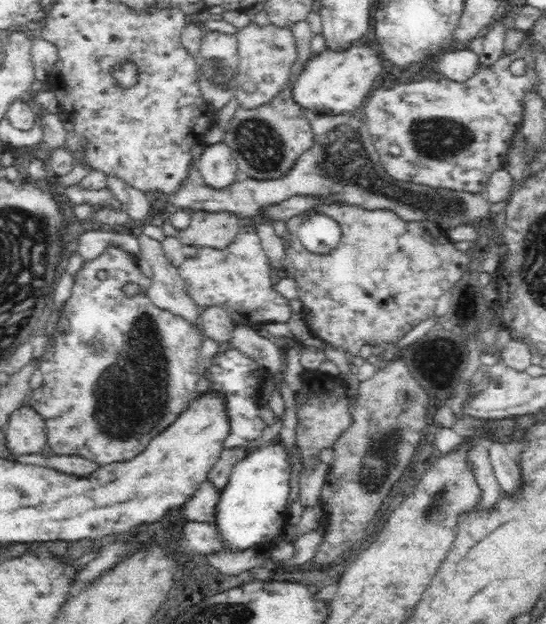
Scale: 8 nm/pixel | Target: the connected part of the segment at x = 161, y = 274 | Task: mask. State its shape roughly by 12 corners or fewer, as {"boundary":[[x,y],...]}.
{"boundary":[[142,232],[140,258],[153,274],[146,294],[159,308],[197,321],[178,267]]}

